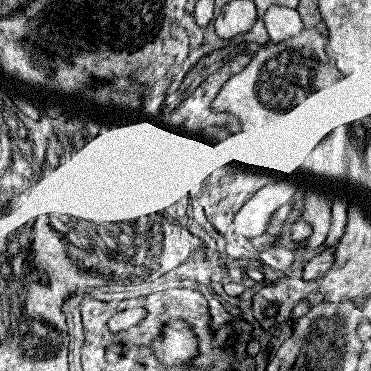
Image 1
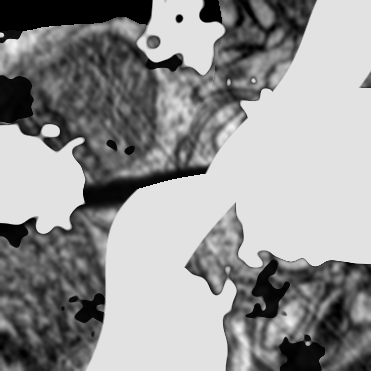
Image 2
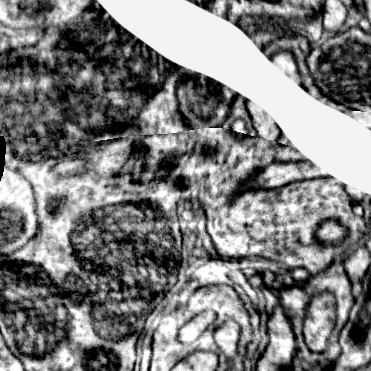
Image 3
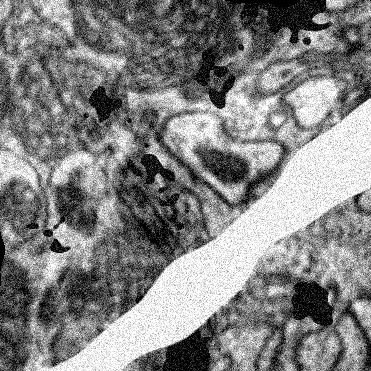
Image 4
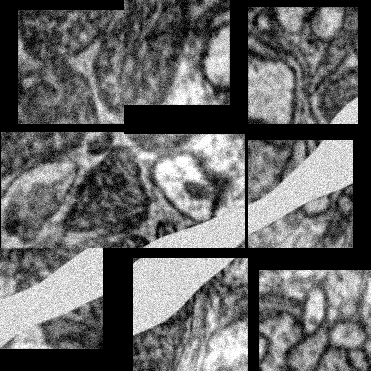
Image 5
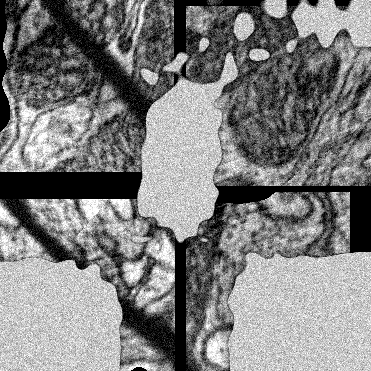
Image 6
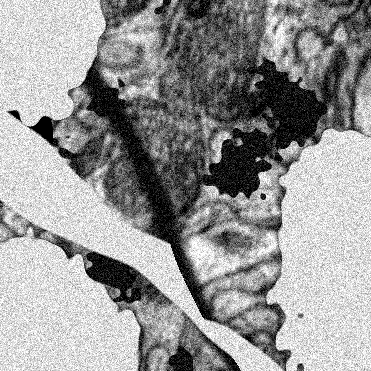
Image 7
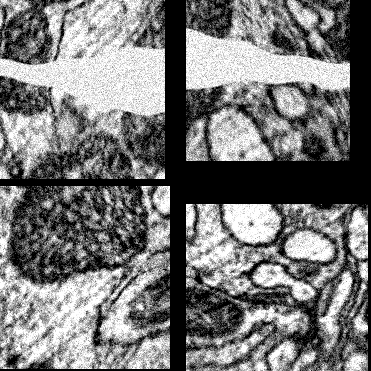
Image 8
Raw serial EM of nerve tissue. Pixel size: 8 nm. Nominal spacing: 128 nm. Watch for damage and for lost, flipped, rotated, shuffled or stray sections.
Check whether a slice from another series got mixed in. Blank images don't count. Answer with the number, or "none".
none

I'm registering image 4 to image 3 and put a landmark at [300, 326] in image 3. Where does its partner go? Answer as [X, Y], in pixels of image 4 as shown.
[308, 360]

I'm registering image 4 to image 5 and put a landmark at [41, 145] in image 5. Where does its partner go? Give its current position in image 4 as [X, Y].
[72, 128]

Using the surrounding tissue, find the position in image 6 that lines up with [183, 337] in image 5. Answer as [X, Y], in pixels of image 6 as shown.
[322, 111]

